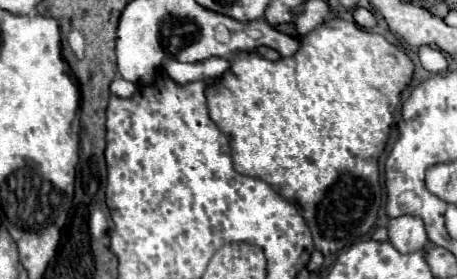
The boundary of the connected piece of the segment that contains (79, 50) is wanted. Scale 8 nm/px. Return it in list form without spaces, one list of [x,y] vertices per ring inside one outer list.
[[[69,29],[67,31],[67,41],[76,59],[81,61],[85,57],[85,47],[87,47],[85,35],[79,29]]]

